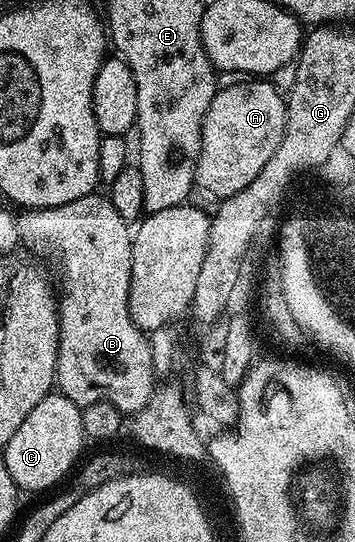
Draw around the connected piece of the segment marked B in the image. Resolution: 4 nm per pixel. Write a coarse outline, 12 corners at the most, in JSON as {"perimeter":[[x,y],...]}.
{"perimeter":[[93,192],[25,209],[60,265],[56,386],[137,414],[158,385],[136,327],[130,224]]}

